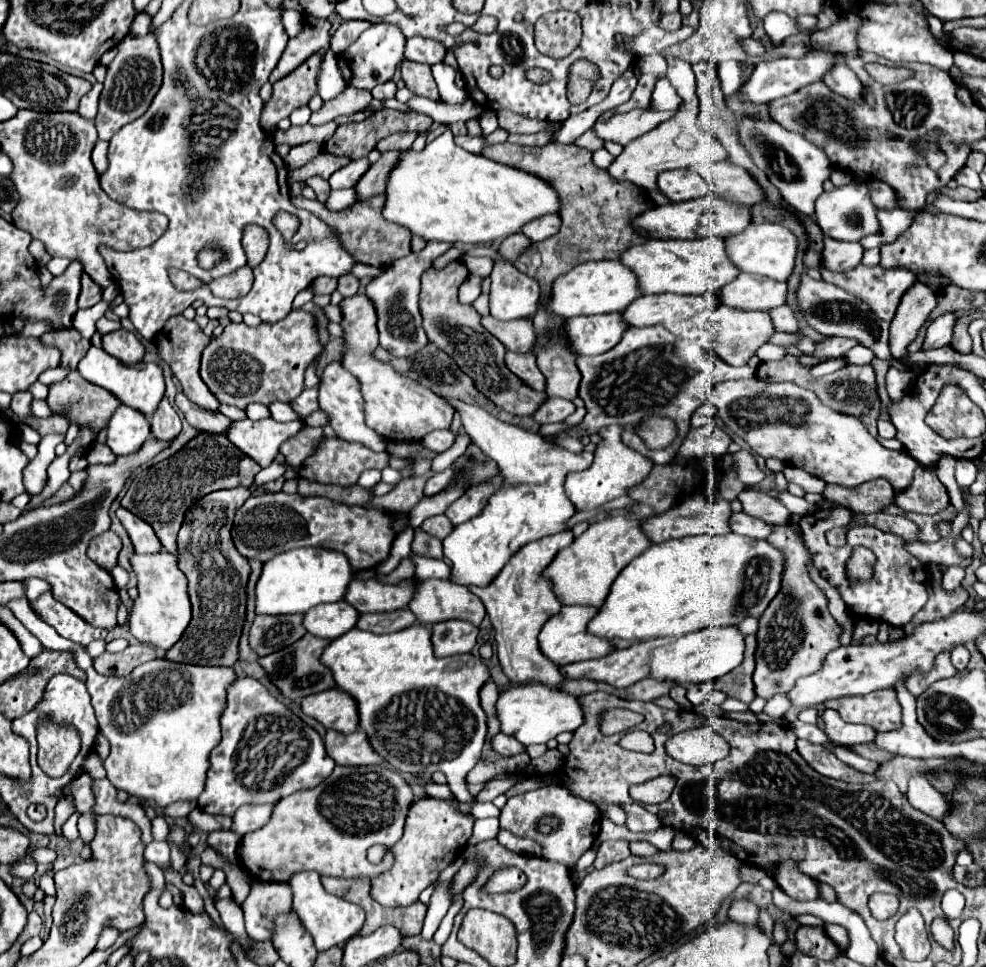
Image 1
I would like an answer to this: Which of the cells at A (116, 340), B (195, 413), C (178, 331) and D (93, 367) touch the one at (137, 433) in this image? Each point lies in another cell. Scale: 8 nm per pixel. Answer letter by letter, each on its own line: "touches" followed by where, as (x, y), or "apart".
A: apart
B: apart
C: apart
D: touches (135, 409)

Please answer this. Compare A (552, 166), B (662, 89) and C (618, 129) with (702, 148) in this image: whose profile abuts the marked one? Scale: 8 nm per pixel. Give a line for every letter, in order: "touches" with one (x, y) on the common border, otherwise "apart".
A: touches (633, 183)
B: touches (677, 92)
C: touches (650, 130)

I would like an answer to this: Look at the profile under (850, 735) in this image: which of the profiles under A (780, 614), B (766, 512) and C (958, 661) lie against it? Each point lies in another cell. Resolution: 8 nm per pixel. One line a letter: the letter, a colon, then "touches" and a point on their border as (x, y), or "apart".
A: apart
B: apart
C: apart

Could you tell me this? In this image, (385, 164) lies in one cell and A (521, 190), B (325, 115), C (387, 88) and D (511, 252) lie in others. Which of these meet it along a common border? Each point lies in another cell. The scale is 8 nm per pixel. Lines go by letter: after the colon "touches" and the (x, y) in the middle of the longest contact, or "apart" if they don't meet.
A: touches (391, 171)
B: apart
C: apart
D: apart

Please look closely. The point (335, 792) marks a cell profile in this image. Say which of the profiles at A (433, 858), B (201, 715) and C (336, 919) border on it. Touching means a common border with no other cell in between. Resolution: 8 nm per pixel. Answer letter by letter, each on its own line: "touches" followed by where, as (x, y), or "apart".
A: touches (404, 824)
B: apart
C: touches (300, 872)

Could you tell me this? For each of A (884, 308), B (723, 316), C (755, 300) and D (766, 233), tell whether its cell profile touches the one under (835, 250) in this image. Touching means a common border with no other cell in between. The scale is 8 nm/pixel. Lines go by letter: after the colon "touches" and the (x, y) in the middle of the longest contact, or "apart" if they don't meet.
A: touches (840, 271)
B: apart
C: apart
D: apart

